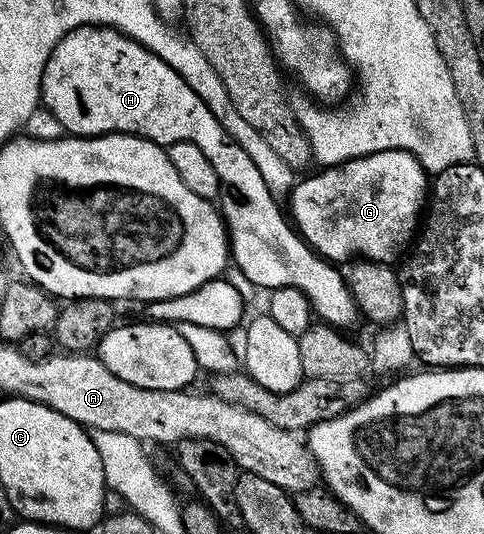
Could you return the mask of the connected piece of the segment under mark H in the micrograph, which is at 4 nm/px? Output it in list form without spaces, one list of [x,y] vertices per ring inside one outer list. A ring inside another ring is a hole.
[[[88,24],[82,28],[76,28],[68,32],[53,47],[51,58],[47,58],[47,66],[43,70],[43,78],[41,79],[41,104],[48,108],[51,114],[55,114],[55,118],[59,118],[59,122],[65,127],[66,133],[71,136],[107,136],[110,132],[128,132],[142,136],[143,139],[150,140],[162,146],[168,146],[175,142],[195,142],[195,146],[199,146],[199,150],[203,150],[203,154],[207,154],[207,159],[211,161],[211,166],[215,166],[215,174],[219,174],[219,182],[221,183],[222,190],[219,197],[219,211],[221,213],[221,219],[225,221],[225,231],[229,234],[231,260],[234,265],[237,263],[238,270],[257,288],[265,288],[264,290],[298,288],[308,298],[310,309],[315,313],[316,319],[328,324],[331,328],[349,330],[345,328],[351,327],[356,320],[359,320],[359,309],[356,302],[353,301],[353,295],[349,293],[349,285],[345,283],[342,269],[334,266],[324,257],[318,256],[302,240],[301,233],[291,223],[290,217],[283,211],[282,205],[281,208],[277,205],[277,200],[273,197],[272,190],[269,189],[270,181],[263,174],[259,174],[259,166],[255,166],[255,162],[251,162],[251,157],[247,155],[247,150],[239,147],[225,133],[225,127],[217,121],[215,114],[211,114],[211,110],[205,105],[203,98],[199,98],[199,94],[195,94],[195,90],[191,90],[191,86],[187,86],[187,82],[183,82],[183,78],[179,74],[175,74],[175,70],[171,70],[171,66],[167,66],[167,62],[163,62],[163,58],[159,58],[151,50],[147,50],[142,44],[131,39],[130,36],[124,36],[122,32],[117,31],[115,28],[106,28],[100,24]]]

